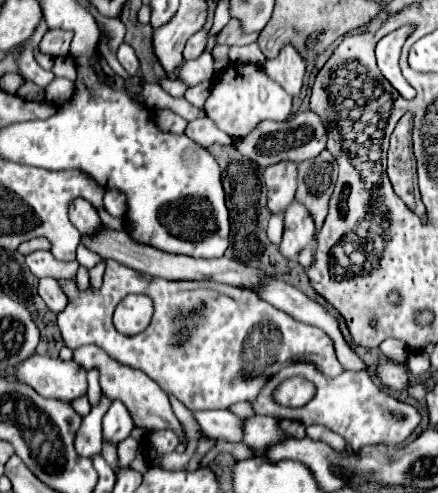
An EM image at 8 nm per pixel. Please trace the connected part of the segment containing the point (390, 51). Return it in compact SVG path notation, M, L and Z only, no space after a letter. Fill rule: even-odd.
M402 26L398 32L392 32L390 36L384 36L378 46L376 46L376 58L378 58L378 68L382 76L402 94L402 98L414 98L416 90L406 82L406 78L400 72L398 58L400 58L400 48L406 42L406 36L414 30L414 26Z

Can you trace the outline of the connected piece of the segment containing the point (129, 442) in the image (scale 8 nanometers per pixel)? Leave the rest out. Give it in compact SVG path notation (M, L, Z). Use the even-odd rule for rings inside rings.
M132 436L118 442L118 464L120 466L130 466L130 462L136 456L136 448L138 448L138 440L134 440Z

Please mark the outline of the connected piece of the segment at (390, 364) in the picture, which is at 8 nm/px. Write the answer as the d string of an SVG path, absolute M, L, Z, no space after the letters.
M390 358L380 360L378 378L382 380L384 386L388 386L392 390L402 390L402 388L408 386L408 376L406 376L404 366L396 360L390 360Z

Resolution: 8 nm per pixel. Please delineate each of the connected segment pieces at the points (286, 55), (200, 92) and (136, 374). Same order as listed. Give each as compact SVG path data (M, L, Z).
M286 46L274 60L266 60L266 64L262 64L262 68L290 96L300 94L306 66L304 66L304 60L298 56L298 52L294 52L294 48Z
M202 80L196 86L190 86L184 94L184 98L196 108L202 108L202 104L206 102L206 96L208 96L208 80Z
M90 344L90 346L80 346L74 350L74 360L78 364L82 364L82 368L90 370L90 368L98 368L100 370L100 386L104 390L104 394L112 400L122 400L126 404L126 408L130 410L136 426L140 428L146 428L148 432L154 432L154 430L172 430L180 444L186 446L186 434L184 434L184 428L182 424L178 422L178 418L174 416L172 408L170 408L170 402L168 402L168 396L162 392L162 388L150 380L142 370L136 370L136 368L130 368L130 366L124 366L116 360L112 360L106 352L102 352L102 348Z

